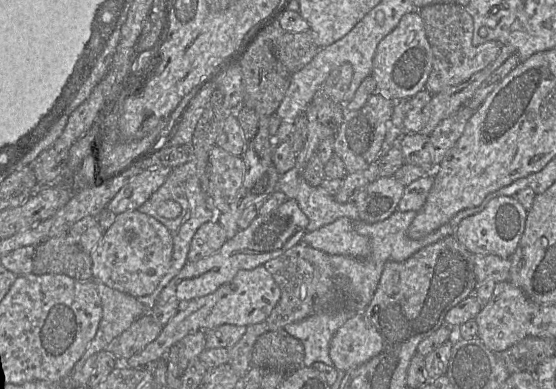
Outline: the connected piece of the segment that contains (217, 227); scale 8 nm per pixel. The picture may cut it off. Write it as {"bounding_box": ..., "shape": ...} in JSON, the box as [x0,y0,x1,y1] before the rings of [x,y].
{"bounding_box":[188,220,227,261],"shape":[[[217,220],[202,224],[191,240],[188,261],[197,261],[216,253],[227,240],[225,230]]]}

